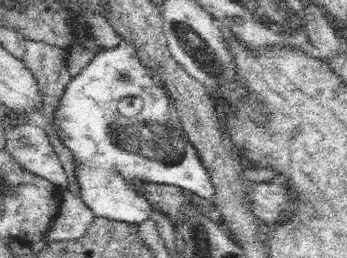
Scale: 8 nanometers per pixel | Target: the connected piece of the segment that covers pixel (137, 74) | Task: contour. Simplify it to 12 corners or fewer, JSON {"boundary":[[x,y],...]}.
{"boundary":[[127,39],[53,123],[95,217],[152,218],[138,183],[212,201],[175,102]]}

